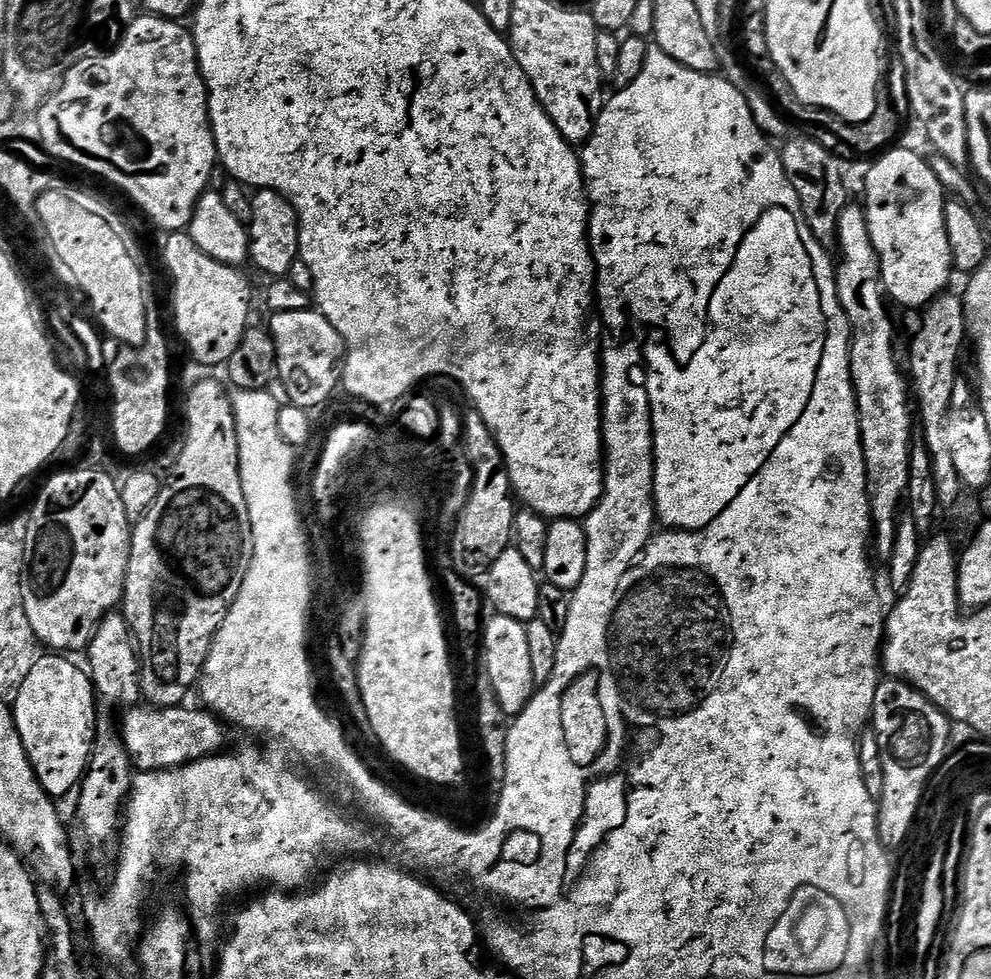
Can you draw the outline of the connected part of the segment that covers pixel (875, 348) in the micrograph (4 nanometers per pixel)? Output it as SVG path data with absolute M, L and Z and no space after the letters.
M847 203L841 212L836 246L837 249L840 248L840 260L838 256L835 267L836 295L852 328L851 380L852 388L855 390L856 409L859 411L860 437L866 462L868 497L871 502L874 529L874 550L875 553L876 550L878 552L876 553L878 560L880 558L882 562L888 562L895 548L896 526L900 516L898 510L903 507L909 486L909 458L912 456L911 445L914 440L911 428L912 424L914 426L914 420L913 417L912 420L910 418L910 394L905 375L903 378L898 370L894 354L894 328L884 302L886 298L880 278L880 260L877 258L869 236L867 216L859 203Z

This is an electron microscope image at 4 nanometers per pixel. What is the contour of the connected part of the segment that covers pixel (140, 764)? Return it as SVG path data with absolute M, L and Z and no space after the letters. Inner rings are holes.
M133 706L123 713L124 721L119 721L118 731L132 760L133 769L164 772L167 768L180 768L201 760L204 756L215 756L223 749L220 747L224 744L225 725L207 710L188 707Z

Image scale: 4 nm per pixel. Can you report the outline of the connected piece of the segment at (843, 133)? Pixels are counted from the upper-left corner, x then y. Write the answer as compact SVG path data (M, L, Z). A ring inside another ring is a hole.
M768 66L768 69L764 72L764 76L768 79L769 89L767 88L767 91L770 93L771 99L775 101L793 121L796 119L800 124L813 124L816 128L825 128L834 139L841 140L846 147L853 148L860 156L868 156L871 152L876 152L875 154L883 153L885 149L893 143L891 140L900 132L900 116L896 113L896 108L892 105L892 96L887 90L877 92L874 114L870 114L870 118L866 118L866 122L852 124L848 120L842 119L841 116L835 116L833 112L827 112L821 108L803 104L798 98L798 94L794 94L794 90L786 82L783 74L774 66Z

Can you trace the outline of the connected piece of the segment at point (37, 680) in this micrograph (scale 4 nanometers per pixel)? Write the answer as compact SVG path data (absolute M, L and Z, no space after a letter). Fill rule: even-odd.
M44 654L34 662L34 670L26 674L26 682L16 689L12 716L16 719L16 729L26 746L26 754L32 763L38 782L47 790L49 796L61 798L67 792L75 793L78 785L88 771L88 760L92 757L92 745L96 738L96 717L98 715L98 697L94 681L83 667L75 664L75 659L64 654Z

